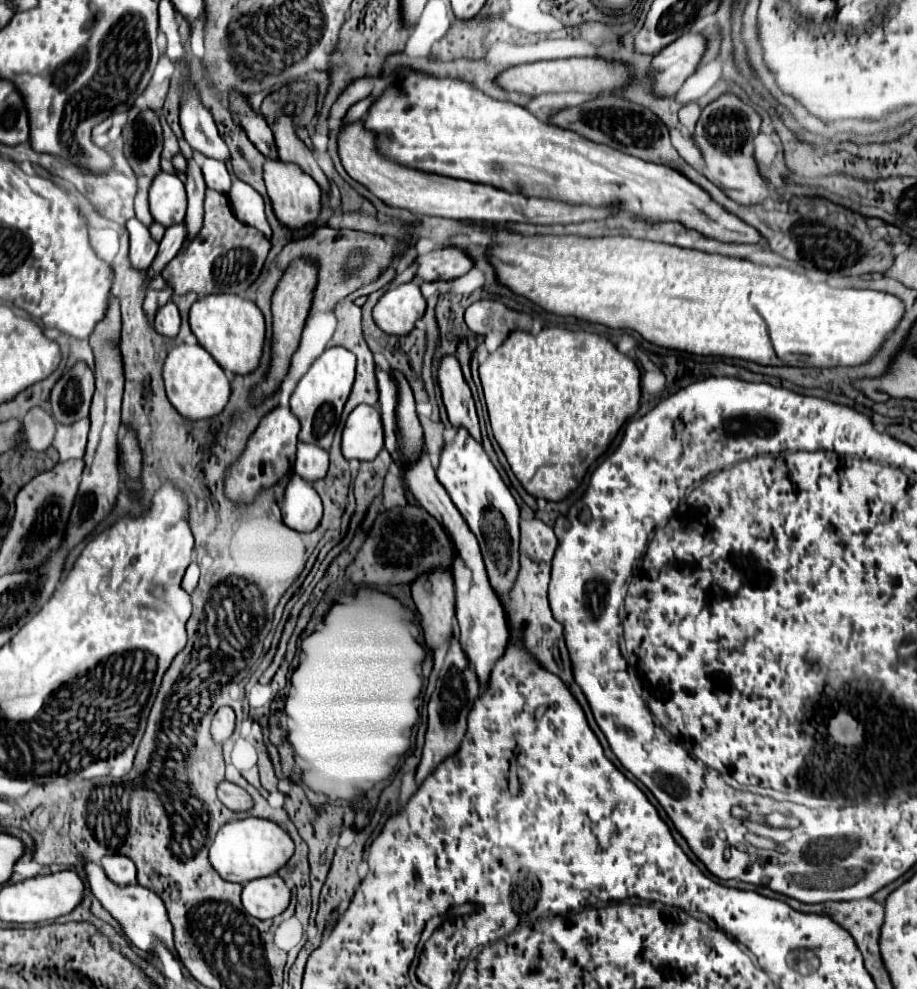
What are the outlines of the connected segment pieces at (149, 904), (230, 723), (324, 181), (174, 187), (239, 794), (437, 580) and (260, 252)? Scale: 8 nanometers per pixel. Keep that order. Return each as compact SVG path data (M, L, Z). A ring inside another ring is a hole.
M87 863L85 865L87 869L87 875L89 875L89 885L91 885L91 891L93 895L101 901L101 905L119 921L121 929L123 929L123 935L141 951L145 951L149 957L155 957L157 951L155 951L155 943L163 943L171 953L173 953L173 929L171 929L171 923L167 919L167 911L165 911L165 905L163 901L159 899L159 895L155 895L153 891L133 883L133 885L127 885L127 887L119 887L115 883L111 883L101 865L99 863Z
M221 707L215 713L213 721L211 721L211 737L213 737L213 741L223 743L225 739L229 739L231 733L233 733L233 727L235 727L235 713L233 713L233 709L231 707Z
M279 115L275 119L275 123L271 125L271 129L273 129L275 143L277 143L279 159L297 163L305 173L309 173L321 185L323 191L329 191L329 179L321 171L321 167L319 167L317 159L313 157L311 149L297 137L293 119L287 117L287 115Z
M159 171L149 189L149 205L153 219L165 227L183 221L187 209L183 181L173 173Z
M221 781L217 785L217 797L231 811L247 811L247 809L251 809L249 793L245 789L229 783L229 781Z
M433 571L427 577L421 575L411 585L415 607L421 615L421 627L425 643L431 651L441 643L449 643L455 635L455 589L453 575L449 571Z
M207 189L205 191L205 219L201 231L187 243L187 247L175 255L163 267L163 279L177 295L183 293L241 293L245 291L261 273L265 257L271 249L269 239L249 225L243 225L231 211L227 195ZM231 251L231 255L227 255ZM215 267L215 271L213 271Z

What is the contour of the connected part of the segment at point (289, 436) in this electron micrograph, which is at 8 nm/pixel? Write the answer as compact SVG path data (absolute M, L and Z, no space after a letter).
M275 407L271 413L267 413L261 419L259 427L255 429L253 437L249 439L243 457L229 471L227 497L231 497L233 501L249 503L253 501L257 491L271 487L281 475L293 471L297 435L299 435L299 419L291 413L289 407Z

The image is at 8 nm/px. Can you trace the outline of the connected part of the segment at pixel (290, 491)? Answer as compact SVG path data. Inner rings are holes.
M291 473L285 487L281 515L285 525L297 531L313 531L321 521L323 507L319 493L297 473Z

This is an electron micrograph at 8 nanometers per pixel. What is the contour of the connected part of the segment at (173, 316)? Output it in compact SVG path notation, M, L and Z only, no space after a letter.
M173 301L163 305L163 309L159 309L155 313L155 319L153 319L153 327L161 335L167 335L167 337L175 337L179 333L179 323L181 323L179 309L177 309L177 305Z

